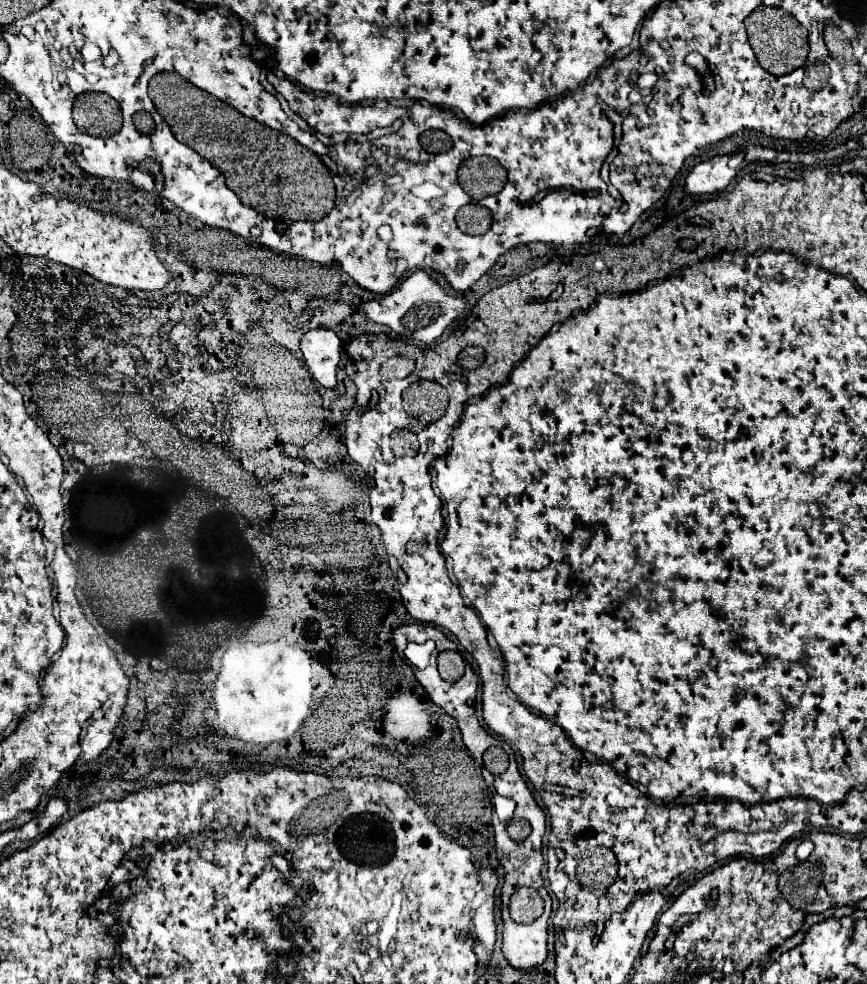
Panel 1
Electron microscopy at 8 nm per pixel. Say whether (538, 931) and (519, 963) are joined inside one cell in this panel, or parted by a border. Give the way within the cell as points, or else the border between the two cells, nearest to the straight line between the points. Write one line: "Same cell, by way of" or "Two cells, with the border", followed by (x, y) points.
Same cell, by way of (527, 941)

